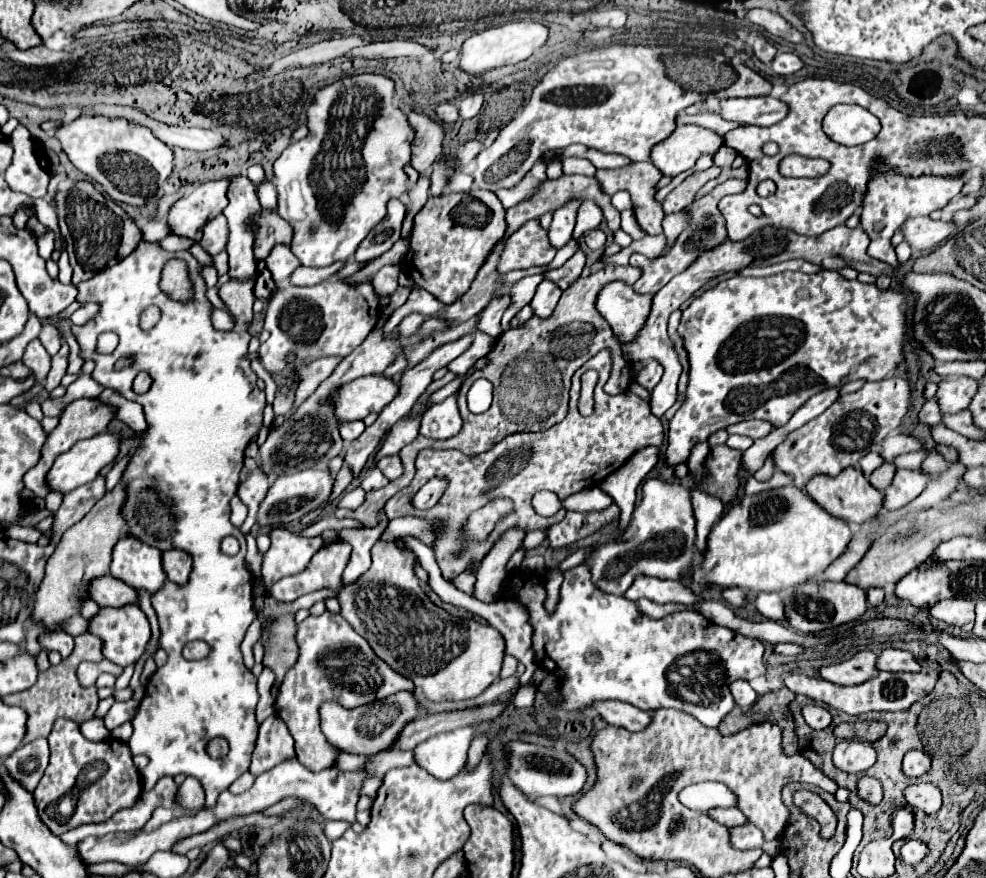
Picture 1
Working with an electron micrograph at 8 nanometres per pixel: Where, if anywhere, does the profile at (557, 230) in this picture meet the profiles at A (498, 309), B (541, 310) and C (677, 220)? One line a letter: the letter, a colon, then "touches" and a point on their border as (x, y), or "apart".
A: apart
B: apart
C: apart

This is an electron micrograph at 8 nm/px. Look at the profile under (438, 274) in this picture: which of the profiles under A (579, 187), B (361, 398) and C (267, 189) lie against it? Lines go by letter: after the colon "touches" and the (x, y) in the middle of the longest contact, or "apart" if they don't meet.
A: touches (505, 221)
B: apart
C: apart

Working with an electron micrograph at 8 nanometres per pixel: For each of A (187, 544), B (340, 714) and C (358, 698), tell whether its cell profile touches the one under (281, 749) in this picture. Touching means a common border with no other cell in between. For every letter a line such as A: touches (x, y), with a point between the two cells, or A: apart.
A: touches (254, 746)
B: apart
C: touches (288, 731)

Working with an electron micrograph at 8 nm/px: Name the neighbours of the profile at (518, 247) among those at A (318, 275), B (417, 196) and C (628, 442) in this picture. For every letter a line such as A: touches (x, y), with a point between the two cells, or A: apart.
A: apart
B: apart
C: apart

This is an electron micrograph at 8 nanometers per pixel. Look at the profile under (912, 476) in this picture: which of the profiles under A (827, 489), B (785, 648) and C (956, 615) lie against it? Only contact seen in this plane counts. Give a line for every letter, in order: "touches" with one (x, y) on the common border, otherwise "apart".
A: touches (882, 502)
B: apart
C: apart

